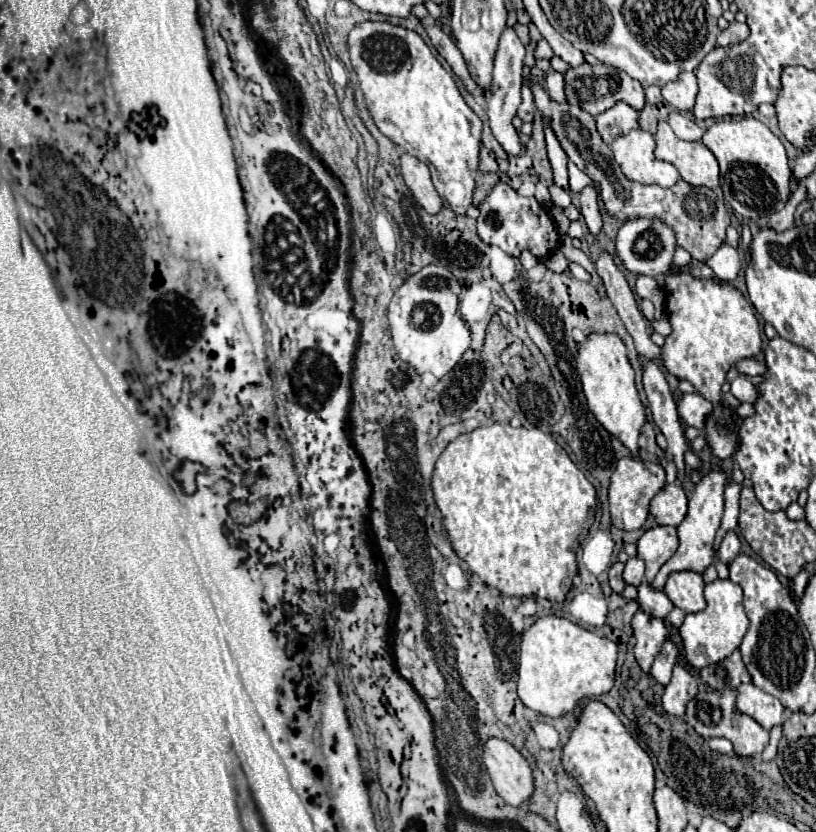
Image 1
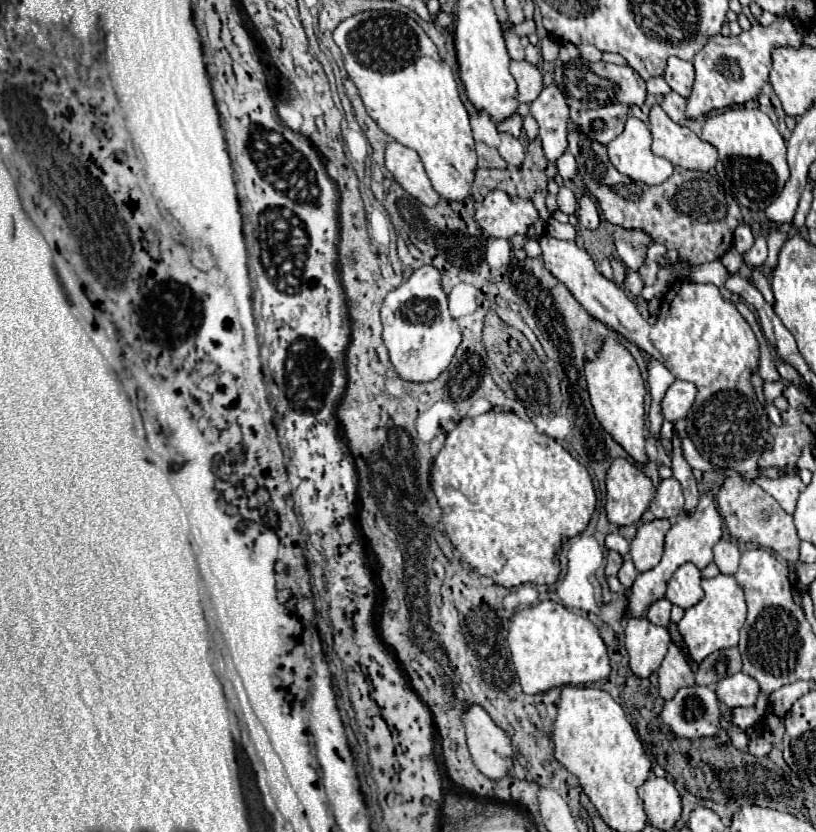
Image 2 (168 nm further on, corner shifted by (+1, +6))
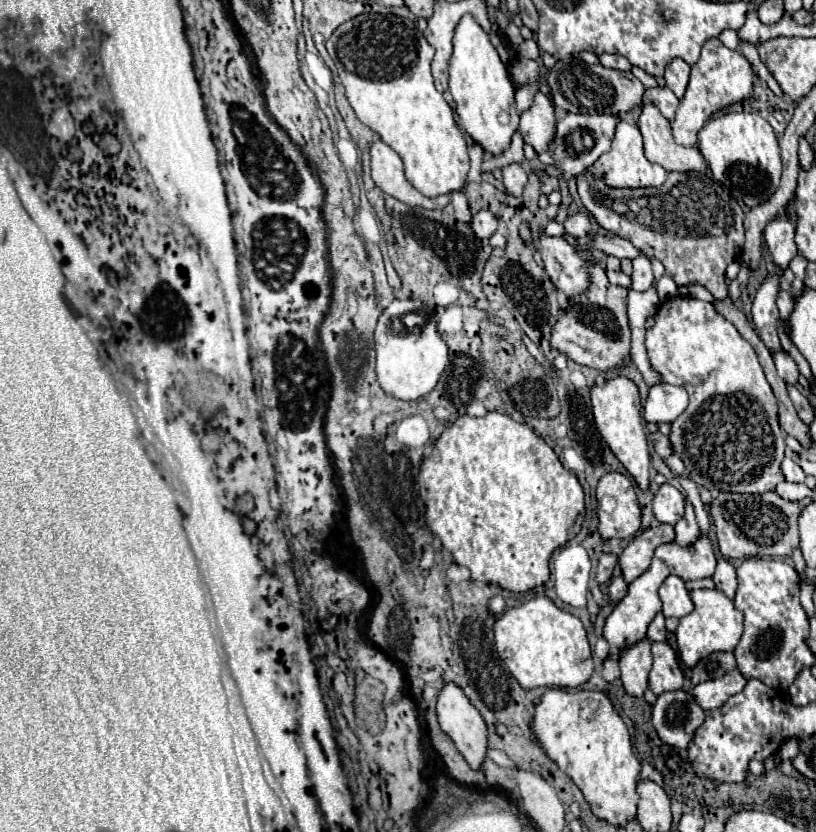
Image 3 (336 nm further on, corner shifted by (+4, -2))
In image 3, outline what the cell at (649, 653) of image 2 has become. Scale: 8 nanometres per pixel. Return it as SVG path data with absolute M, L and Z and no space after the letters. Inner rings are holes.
M642 639L640 643L624 649L620 655L620 679L628 695L642 697L648 689L648 673L652 669L652 653L650 653L650 641Z

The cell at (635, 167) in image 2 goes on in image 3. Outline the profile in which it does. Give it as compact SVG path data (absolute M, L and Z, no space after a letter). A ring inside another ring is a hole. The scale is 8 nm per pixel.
M618 121L616 125L616 135L612 139L612 147L608 153L602 153L596 161L596 165L592 165L590 173L598 179L602 179L608 187L658 187L666 181L666 171L656 165L650 163L644 157L644 147L642 147L642 135L640 129L636 125L630 125L626 121Z

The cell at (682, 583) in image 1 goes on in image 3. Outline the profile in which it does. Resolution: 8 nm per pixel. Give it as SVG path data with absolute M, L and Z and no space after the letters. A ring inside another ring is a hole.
M670 575L660 585L658 595L662 599L662 615L664 617L684 617L684 615L692 613L692 609L694 609L694 603L688 595L684 581L676 575Z

